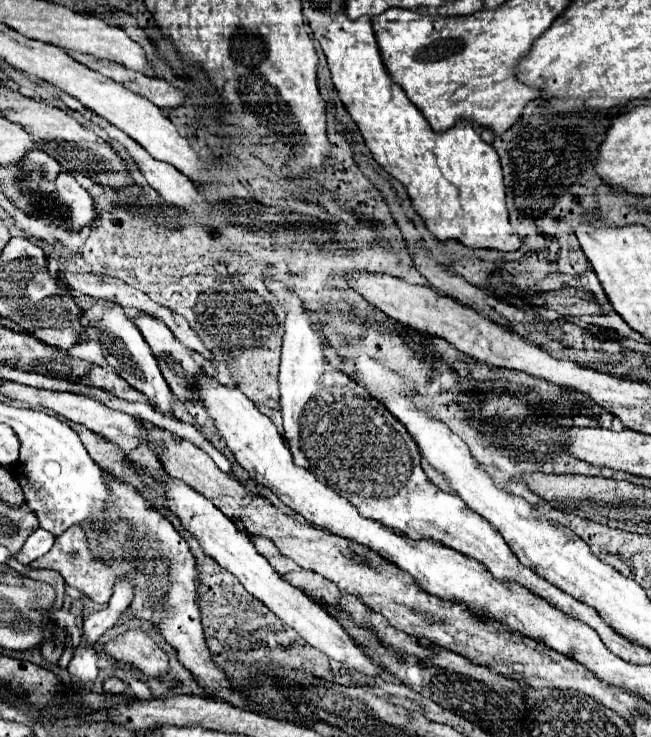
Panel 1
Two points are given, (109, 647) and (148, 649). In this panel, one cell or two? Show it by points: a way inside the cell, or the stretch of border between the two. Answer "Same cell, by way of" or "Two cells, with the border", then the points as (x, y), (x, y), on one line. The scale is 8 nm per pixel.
Same cell, by way of (129, 645)

